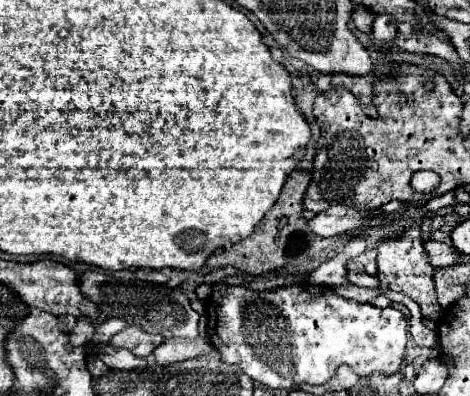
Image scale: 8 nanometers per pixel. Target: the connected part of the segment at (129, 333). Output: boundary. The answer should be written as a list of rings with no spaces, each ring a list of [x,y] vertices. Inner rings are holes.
[[[128,326],[122,332],[110,338],[110,344],[116,348],[128,348],[136,358],[146,358],[162,342],[162,336],[152,336],[140,330],[140,326]]]

